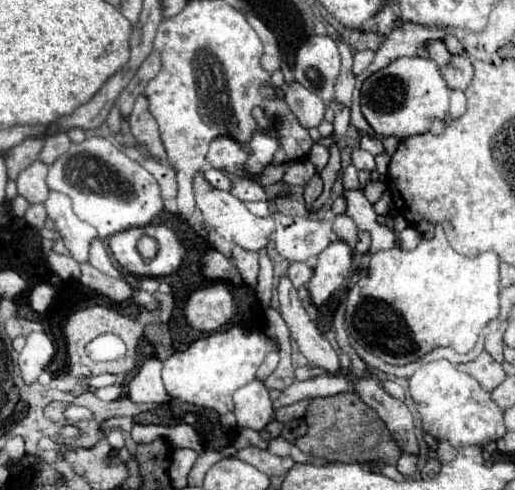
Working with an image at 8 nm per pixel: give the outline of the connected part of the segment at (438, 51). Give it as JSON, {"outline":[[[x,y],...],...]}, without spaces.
{"outline":[[[433,42],[433,46],[429,46],[427,54],[429,54],[431,60],[435,60],[435,62],[439,64],[441,70],[447,68],[447,64],[449,64],[449,60],[451,60],[451,52],[447,50],[447,46],[445,46],[443,42]]]}

